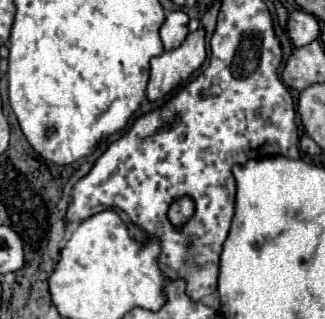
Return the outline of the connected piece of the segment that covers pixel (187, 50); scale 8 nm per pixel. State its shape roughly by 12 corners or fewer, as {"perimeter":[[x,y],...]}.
{"perimeter":[[205,31],[151,59],[147,99],[159,101],[205,61]]}

